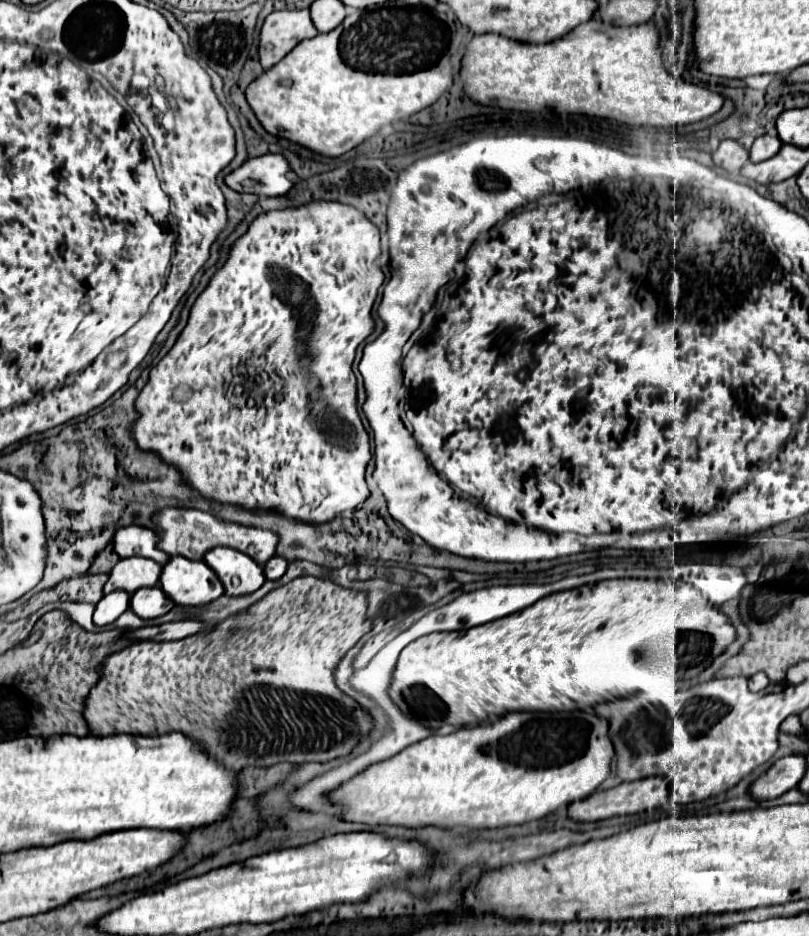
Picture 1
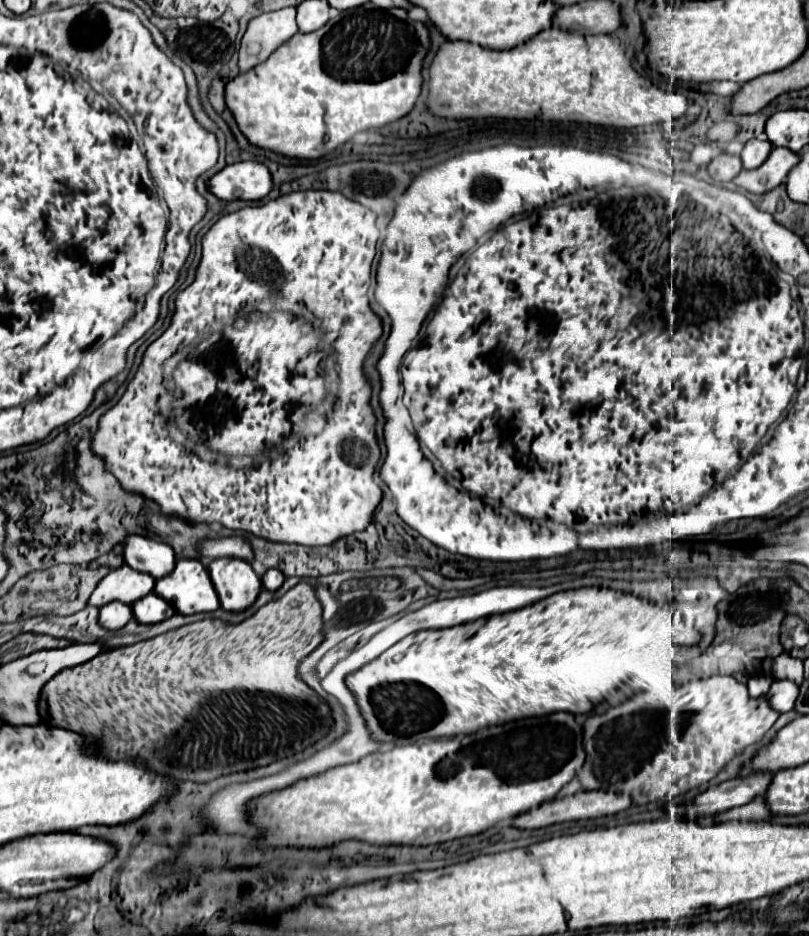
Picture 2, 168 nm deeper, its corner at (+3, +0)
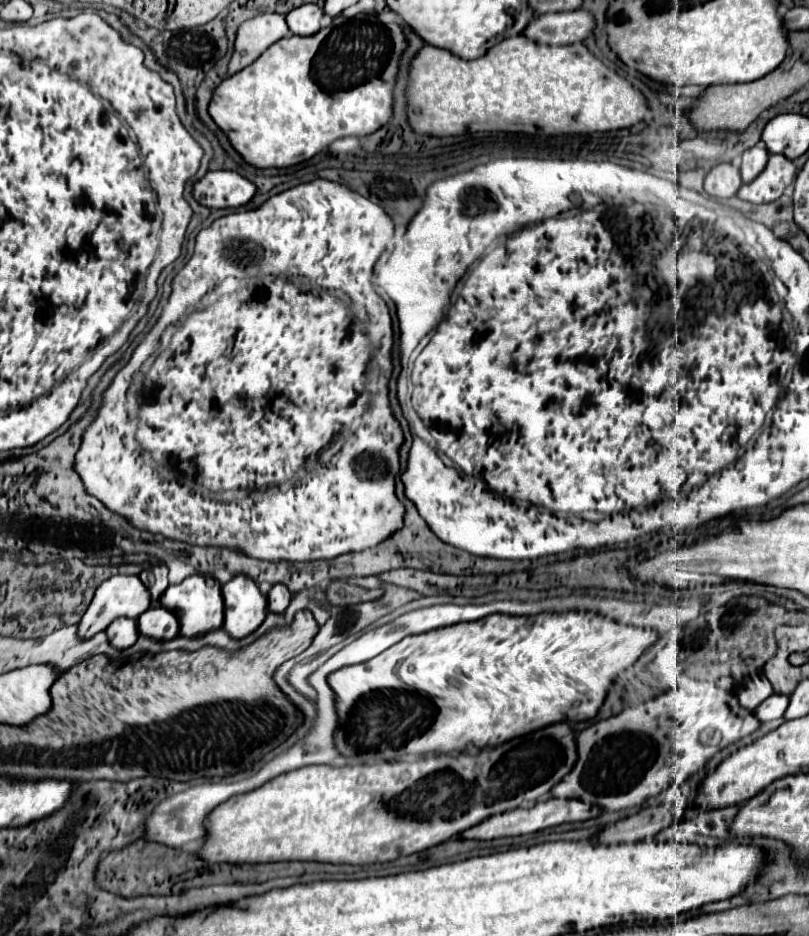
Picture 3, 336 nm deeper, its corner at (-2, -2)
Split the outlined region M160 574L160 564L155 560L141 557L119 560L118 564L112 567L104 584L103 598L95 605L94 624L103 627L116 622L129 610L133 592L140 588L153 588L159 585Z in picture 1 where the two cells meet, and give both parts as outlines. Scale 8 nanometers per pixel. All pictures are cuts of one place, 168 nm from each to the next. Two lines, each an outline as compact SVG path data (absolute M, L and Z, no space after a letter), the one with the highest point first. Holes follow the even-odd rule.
M141 557L123 558L112 567L104 584L103 595L120 590L132 595L140 588L153 588L159 585L160 574L160 564L155 560Z
M123 590L103 595L103 598L95 605L94 624L103 627L116 622L124 612L129 610L130 597L131 595Z

